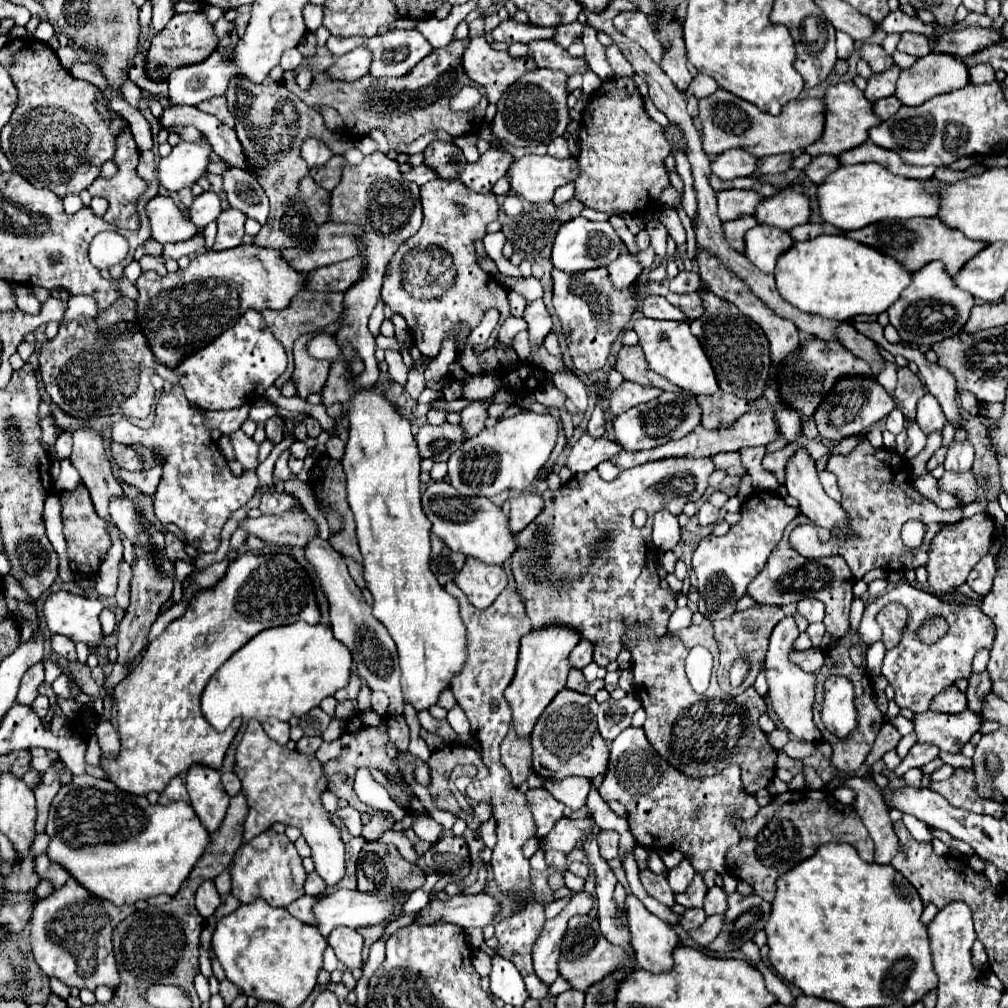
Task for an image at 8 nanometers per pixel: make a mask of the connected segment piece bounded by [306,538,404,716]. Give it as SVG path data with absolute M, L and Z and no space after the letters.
M316 538L310 544L306 544L306 558L314 566L320 578L320 584L326 592L326 598L330 604L330 626L334 630L334 638L350 648L358 676L366 680L370 690L382 690L388 694L390 716L402 716L404 700L402 700L402 690L400 690L400 666L398 666L396 646L388 630L372 616L372 608L364 602L360 588L350 578L344 558L326 540Z

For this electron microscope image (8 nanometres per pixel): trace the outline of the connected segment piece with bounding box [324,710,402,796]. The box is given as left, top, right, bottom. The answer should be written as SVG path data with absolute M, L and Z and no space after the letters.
M368 710L368 712L362 712L362 714L356 714L352 720L348 720L346 724L346 730L344 734L340 736L340 742L342 742L342 752L338 758L330 760L324 764L324 776L328 778L328 788L330 792L334 792L336 796L354 796L352 792L352 784L354 784L354 774L358 768L366 766L366 768L376 768L376 770L388 770L394 778L400 778L402 776L398 774L392 758L388 758L384 746L388 742L388 736L386 736L386 720L376 714L374 710Z

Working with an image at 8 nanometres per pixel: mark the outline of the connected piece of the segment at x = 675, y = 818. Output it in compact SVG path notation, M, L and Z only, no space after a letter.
M630 726L612 742L608 772L598 788L600 796L606 802L618 800L628 808L630 832L640 846L650 850L680 850L682 854L692 854L696 872L712 868L724 874L726 850L740 842L740 832L732 824L732 818L740 818L740 814L728 812L752 814L760 808L756 798L742 790L740 768L728 766L708 778L688 778L660 758L648 740L642 740L642 730Z

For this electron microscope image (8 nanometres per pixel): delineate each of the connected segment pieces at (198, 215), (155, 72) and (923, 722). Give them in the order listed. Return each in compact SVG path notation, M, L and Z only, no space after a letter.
M212 190L200 194L194 198L192 206L190 206L190 220L198 226L198 228L204 228L206 224L214 222L220 214L220 198L218 194L214 194Z
M188 12L188 14L176 14L168 26L152 38L152 46L146 56L146 72L152 80L162 80L170 76L170 72L176 66L186 66L186 62L202 62L212 54L212 50L218 46L218 36L214 32L214 24L206 20L204 12Z
M928 710L916 716L914 726L918 742L934 744L944 752L960 752L962 746L980 730L982 718L972 710L960 714L938 714Z

